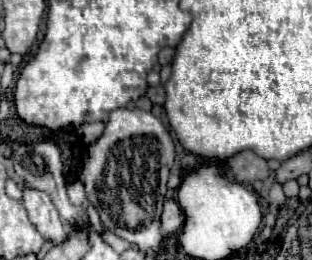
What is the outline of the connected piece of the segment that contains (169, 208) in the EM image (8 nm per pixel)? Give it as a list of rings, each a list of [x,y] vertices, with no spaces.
[[[165,200],[163,214],[161,214],[161,232],[165,236],[175,236],[181,232],[183,226],[183,212],[175,200]]]

